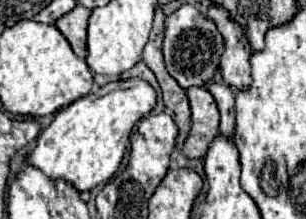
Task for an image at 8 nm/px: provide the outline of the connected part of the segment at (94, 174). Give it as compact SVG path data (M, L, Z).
M118 80L100 88L100 94L88 94L62 108L52 124L44 128L36 146L26 154L26 162L42 170L52 180L64 180L80 194L106 184L118 170L128 136L134 124L152 112L156 92L144 80Z

